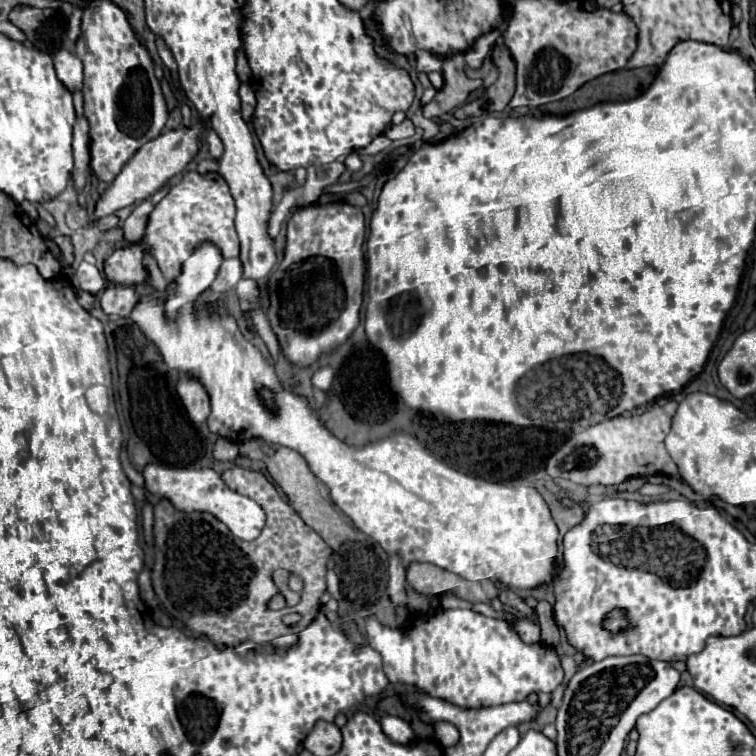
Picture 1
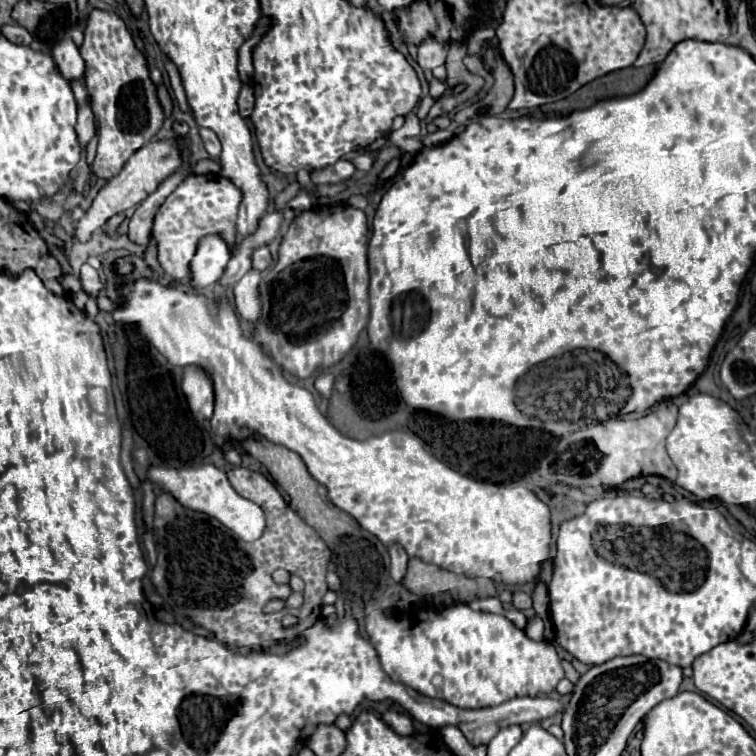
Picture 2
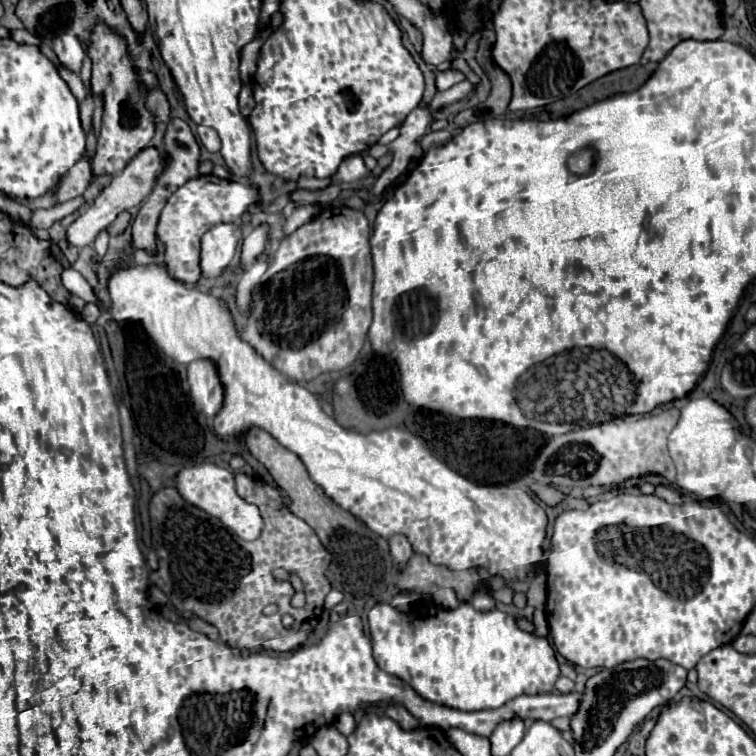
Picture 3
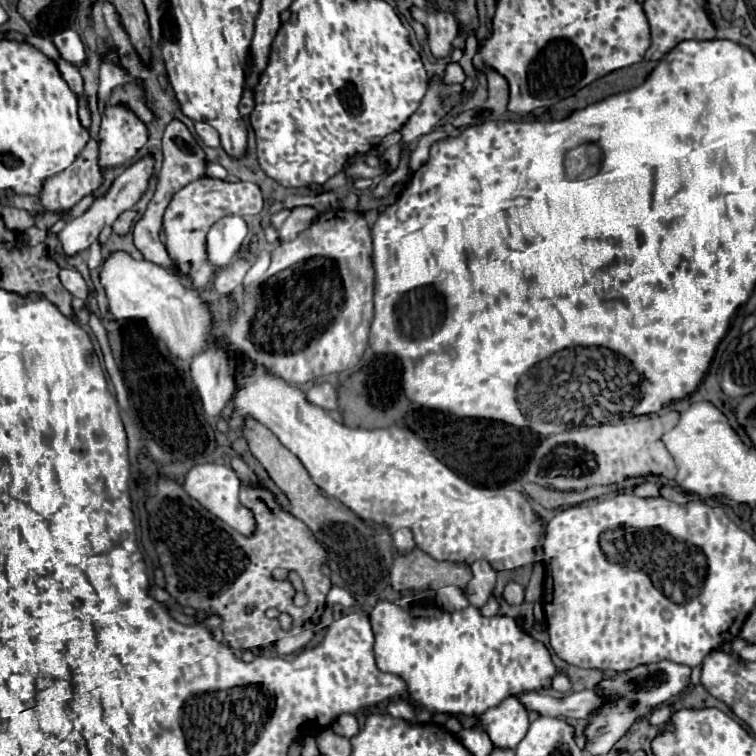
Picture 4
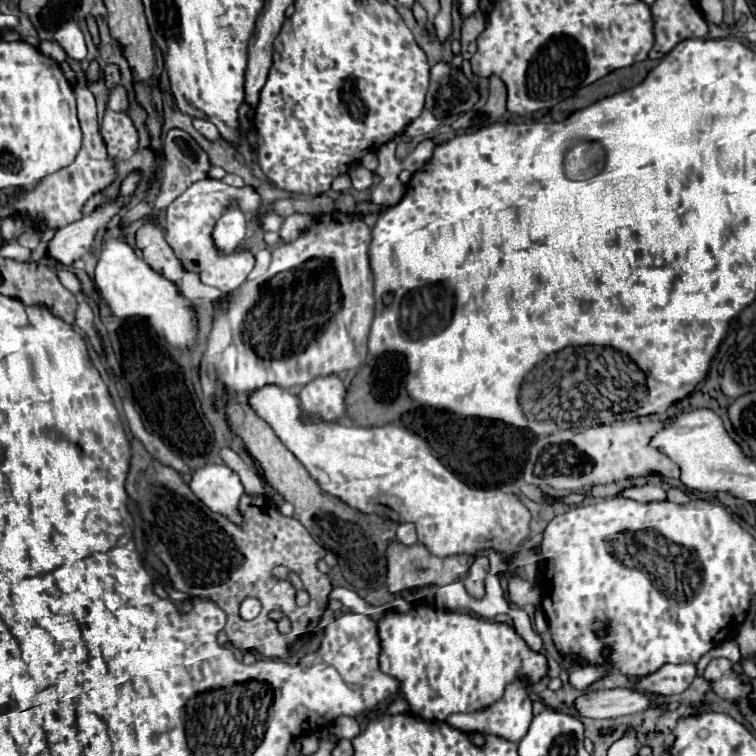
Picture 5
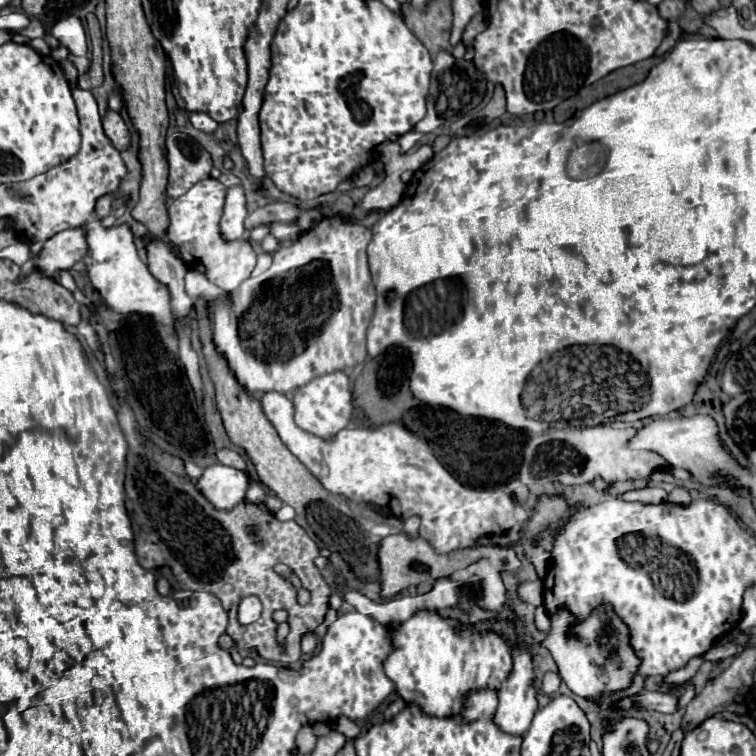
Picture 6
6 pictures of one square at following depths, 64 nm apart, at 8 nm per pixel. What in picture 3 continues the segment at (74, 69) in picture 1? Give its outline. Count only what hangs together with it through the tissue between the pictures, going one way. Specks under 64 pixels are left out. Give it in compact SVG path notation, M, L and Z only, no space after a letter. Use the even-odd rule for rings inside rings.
M68 30L60 36L56 36L52 42L52 50L56 52L60 64L70 68L72 72L80 72L82 60L84 60L84 48L82 48L82 44L74 32Z

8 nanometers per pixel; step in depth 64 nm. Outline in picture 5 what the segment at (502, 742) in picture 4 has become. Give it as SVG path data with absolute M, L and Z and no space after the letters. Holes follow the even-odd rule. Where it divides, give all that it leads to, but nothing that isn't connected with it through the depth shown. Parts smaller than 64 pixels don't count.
M518 676L514 682L510 682L506 686L504 696L496 704L488 706L482 712L474 712L472 718L456 718L456 714L452 714L446 718L446 722L452 724L454 728L464 730L464 732L480 730L480 732L490 732L490 734L502 736L510 742L520 742L526 736L528 726L532 722L532 700L530 700L530 690L528 690L528 680L524 676Z

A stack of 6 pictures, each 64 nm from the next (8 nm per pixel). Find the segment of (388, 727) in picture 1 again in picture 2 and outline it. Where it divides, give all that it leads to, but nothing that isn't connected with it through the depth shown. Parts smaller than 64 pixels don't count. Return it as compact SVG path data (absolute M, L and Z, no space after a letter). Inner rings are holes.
M388 710L388 712L382 716L382 720L384 720L388 726L392 726L398 734L402 734L402 736L408 736L408 734L414 732L414 724L412 724L412 720L410 720L406 714Z

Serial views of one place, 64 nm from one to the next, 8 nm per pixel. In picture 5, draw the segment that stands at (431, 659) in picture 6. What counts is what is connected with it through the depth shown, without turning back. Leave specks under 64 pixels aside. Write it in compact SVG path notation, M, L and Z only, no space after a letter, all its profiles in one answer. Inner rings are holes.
M414 606L408 614L398 614L398 612L388 612L380 622L378 622L378 630L380 630L380 640L382 640L382 652L380 652L380 670L392 678L396 678L400 682L400 690L404 694L404 698L410 704L410 710L420 716L422 720L446 720L450 714L454 712L476 712L478 708L486 708L490 704L494 704L496 700L502 698L504 694L504 686L510 684L512 680L516 680L516 676L526 676L528 682L538 682L540 678L546 676L548 672L548 664L546 658L540 652L532 652L526 642L514 632L514 628L506 626L506 624L490 624L484 620L478 620L470 614L454 614L454 612L446 612L446 610L438 610L434 606Z

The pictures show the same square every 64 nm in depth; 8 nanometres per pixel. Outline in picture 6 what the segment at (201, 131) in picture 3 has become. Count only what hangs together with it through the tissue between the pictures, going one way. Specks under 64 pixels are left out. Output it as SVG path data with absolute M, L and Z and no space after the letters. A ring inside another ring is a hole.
M192 112L190 114L190 122L192 122L194 128L198 128L202 132L214 132L216 126L218 126L218 122L212 120L206 112Z

